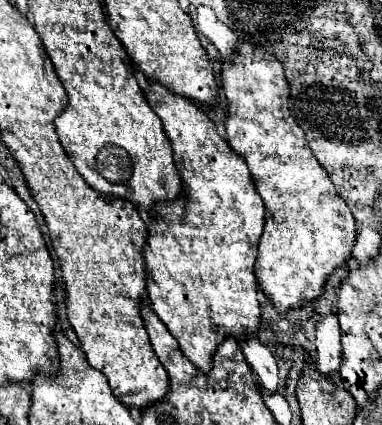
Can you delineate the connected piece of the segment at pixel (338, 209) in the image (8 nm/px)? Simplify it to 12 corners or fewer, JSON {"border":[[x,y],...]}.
{"border":[[272,53],[224,61],[228,145],[266,205],[254,273],[280,315],[324,295],[356,221]]}

